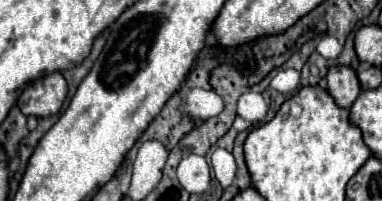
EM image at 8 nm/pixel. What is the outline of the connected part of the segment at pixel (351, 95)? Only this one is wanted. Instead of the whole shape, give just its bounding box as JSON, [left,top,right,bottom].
[327,66,361,108]

